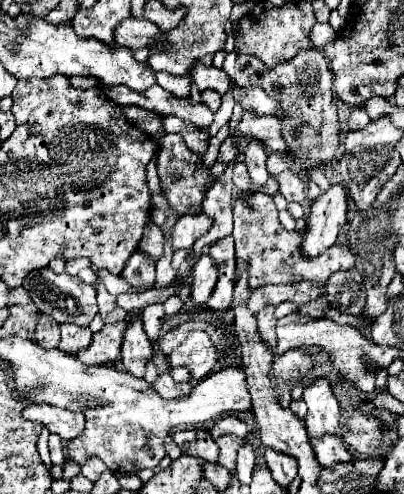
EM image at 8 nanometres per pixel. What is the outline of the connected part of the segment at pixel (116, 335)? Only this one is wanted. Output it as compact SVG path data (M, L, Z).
M127 315L119 323L105 325L99 333L95 333L89 349L85 349L85 353L79 353L77 357L85 365L115 363L121 357L121 343L123 343L123 335L125 335L125 329L127 329L129 321L131 321L131 315Z

